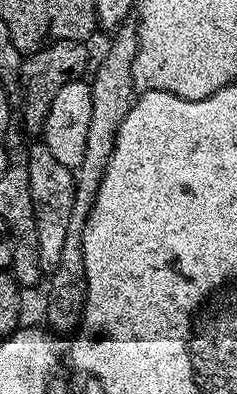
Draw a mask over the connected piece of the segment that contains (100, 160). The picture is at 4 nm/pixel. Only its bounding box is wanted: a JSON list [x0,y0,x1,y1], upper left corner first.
[45,22,139,331]

